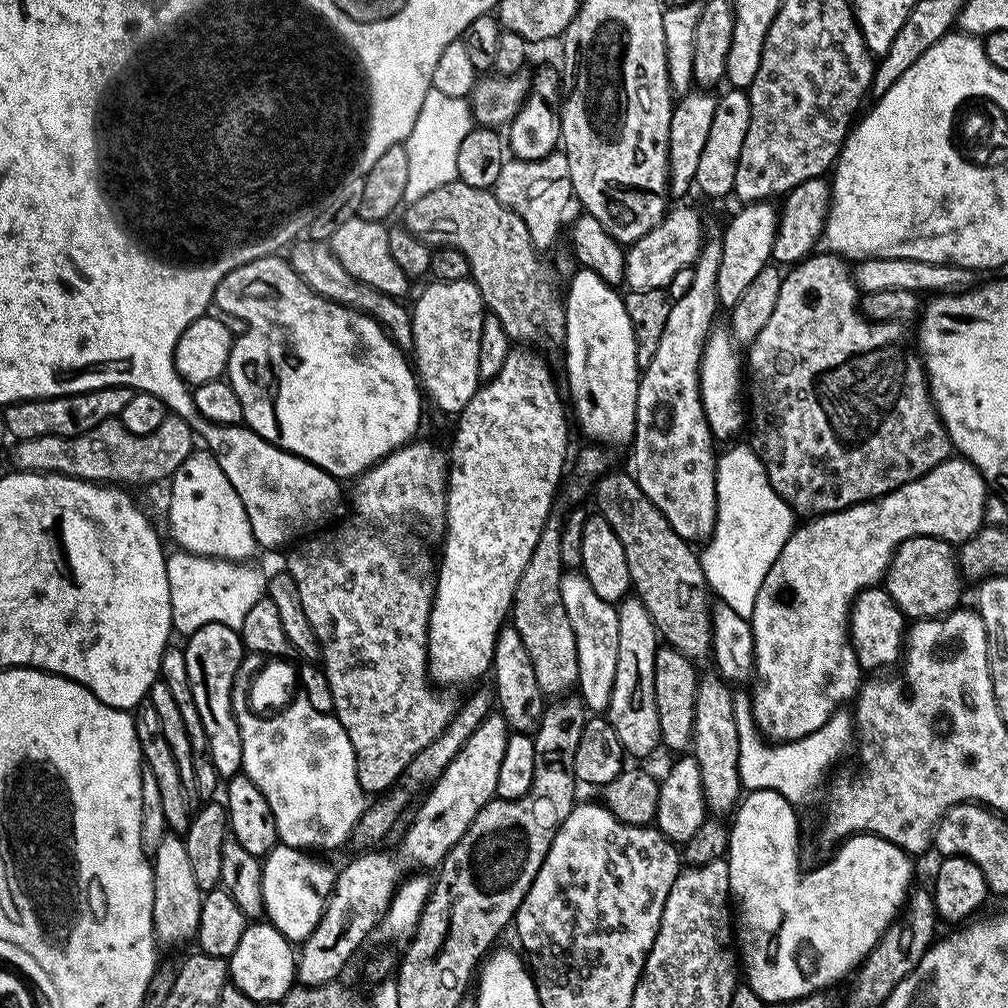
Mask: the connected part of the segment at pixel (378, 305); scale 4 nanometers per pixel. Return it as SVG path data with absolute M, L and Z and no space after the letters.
M300 238L291 245L291 252L292 269L299 274L302 282L306 282L306 286L310 286L316 291L318 296L324 296L327 300L333 300L335 304L344 304L347 308L355 308L357 312L364 312L368 316L373 316L401 350L411 349L411 311L407 307L403 308L397 297L382 294L378 290L374 290L374 286L366 286L366 282L354 278L354 274L350 274L350 270L346 270L346 266L342 266L342 262L338 262L331 243Z

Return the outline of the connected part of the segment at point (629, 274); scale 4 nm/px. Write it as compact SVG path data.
M669 207L662 222L658 222L658 226L650 230L650 234L642 234L642 238L627 245L624 254L624 284L633 292L667 289L678 270L686 270L695 265L705 239L704 220L694 209Z

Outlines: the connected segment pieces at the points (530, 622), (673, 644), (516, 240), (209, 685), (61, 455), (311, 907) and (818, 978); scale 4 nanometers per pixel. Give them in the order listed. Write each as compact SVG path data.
M559 515L549 516L538 538L538 546L534 546L534 554L530 554L530 562L526 562L522 578L518 578L510 613L511 627L522 634L530 662L534 662L538 686L548 698L567 697L571 693L568 691L571 688L573 691L578 685L578 646L574 638L574 626L570 626L566 606L562 606L560 589L566 571L562 562L563 528L564 521Z
M612 470L597 481L595 511L618 534L622 550L626 550L634 594L646 606L663 643L693 662L700 662L712 650L712 604L697 549L674 534L662 510L642 494L635 475L618 471Z
M457 178L411 201L403 212L403 227L422 238L422 242L466 254L472 271L470 278L480 287L485 309L502 322L509 340L520 346L536 346L532 344L543 340L563 345L562 284L556 281L555 270L540 261L541 253L530 238L530 230L526 230L526 222L498 202L495 191L466 186L466 182Z
M206 624L187 637L184 649L194 704L201 715L206 738L209 739L215 769L218 770L221 779L232 779L243 767L241 734L238 732L237 720L232 710L232 688L236 671L243 667L243 658L246 657L244 642L239 631L232 627Z
M169 414L166 422L154 430L154 434L139 436L126 430L122 426L119 418L107 420L94 430L86 430L86 434L77 436L43 436L42 438L26 438L16 440L16 449L12 452L12 460L17 469L21 472L59 472L61 476L73 476L79 480L91 480L93 482L123 482L128 484L148 484L151 480L164 480L176 473L178 466L186 462L186 458L194 451L194 433L190 425L187 424L185 417Z
M277 843L275 848L268 851L262 860L262 896L267 919L276 927L289 942L303 942L314 934L314 928L328 905L328 898L332 895L332 888L336 885L337 869L327 864L327 859L316 854L309 854L303 848L291 848L285 844Z
M758 788L749 791L747 795L748 801L744 800L742 806L735 809L728 830L728 855L726 859L730 870L728 890L734 901L734 936L738 941L738 952L742 957L743 967L744 964L748 967L746 983L752 987L754 994L758 994L758 998L764 1000L765 1005L775 1006L778 1003L785 1003L787 1000L802 999L812 993L819 993L821 990L827 989L827 984L842 979L844 975L847 977L849 973L859 968L861 962L870 954L870 950L874 950L874 946L880 941L892 919L900 913L900 909L904 907L904 901L908 899L909 891L914 884L912 881L913 857L909 853L903 852L894 841L884 840L881 836L871 834L857 834L848 837L831 853L833 856L829 864L824 864L821 868L816 868L813 872L808 872L803 876L800 873L800 856L796 853L795 830L788 828L785 832L776 832L776 804L778 805L776 791L773 788Z

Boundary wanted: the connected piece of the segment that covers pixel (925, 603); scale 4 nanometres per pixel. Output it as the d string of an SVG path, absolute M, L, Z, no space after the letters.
M915 536L906 538L906 542L896 547L896 553L884 573L882 586L890 598L894 598L898 610L902 610L909 621L915 622L956 611L961 603L960 583L960 561L953 545L937 536Z

